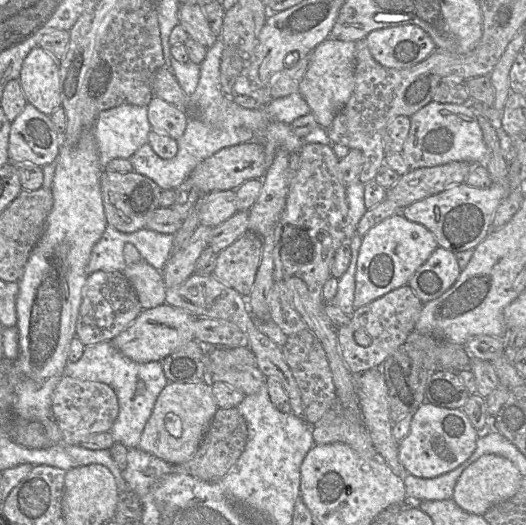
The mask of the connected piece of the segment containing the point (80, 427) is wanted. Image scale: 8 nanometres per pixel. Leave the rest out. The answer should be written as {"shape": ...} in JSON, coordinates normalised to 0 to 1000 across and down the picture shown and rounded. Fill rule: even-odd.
{"shape":[[[120,716],[99,752],[99,785],[124,848],[150,848],[173,830],[207,823],[226,787],[217,741],[194,728]]]}

